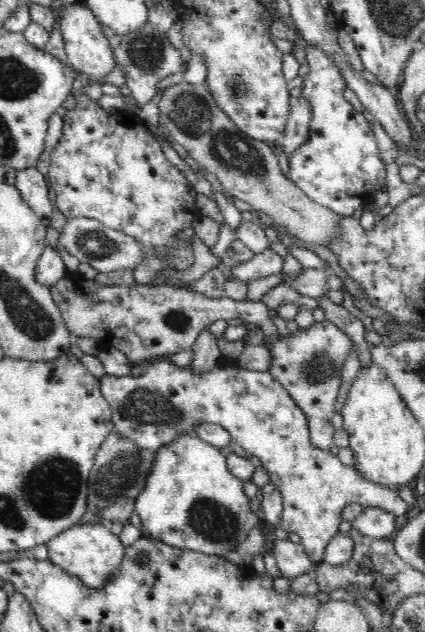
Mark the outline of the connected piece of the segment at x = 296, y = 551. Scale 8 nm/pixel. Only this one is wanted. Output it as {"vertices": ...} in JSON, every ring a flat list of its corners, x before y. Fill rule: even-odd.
{"vertices":[[276,540,272,554,275,556,276,566,282,577,293,579,314,566,303,545,296,545,290,540]]}

